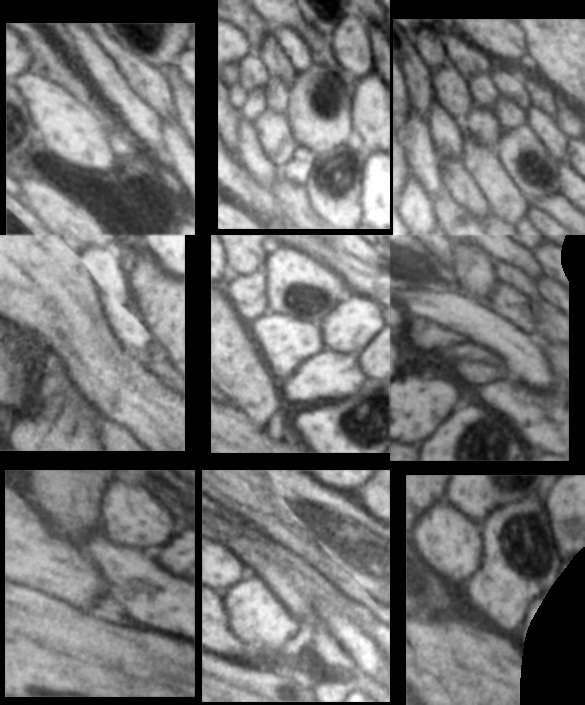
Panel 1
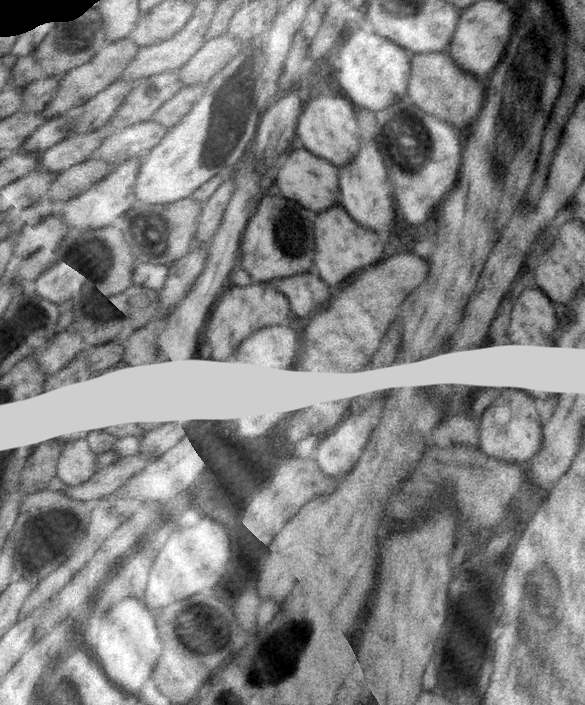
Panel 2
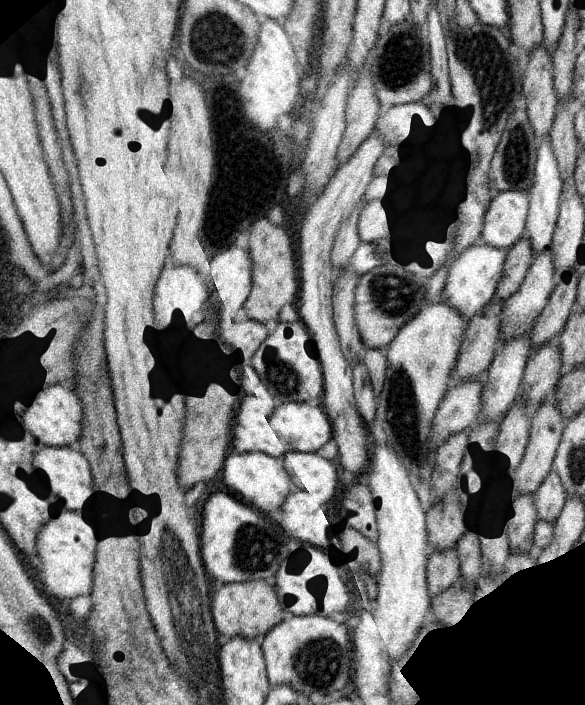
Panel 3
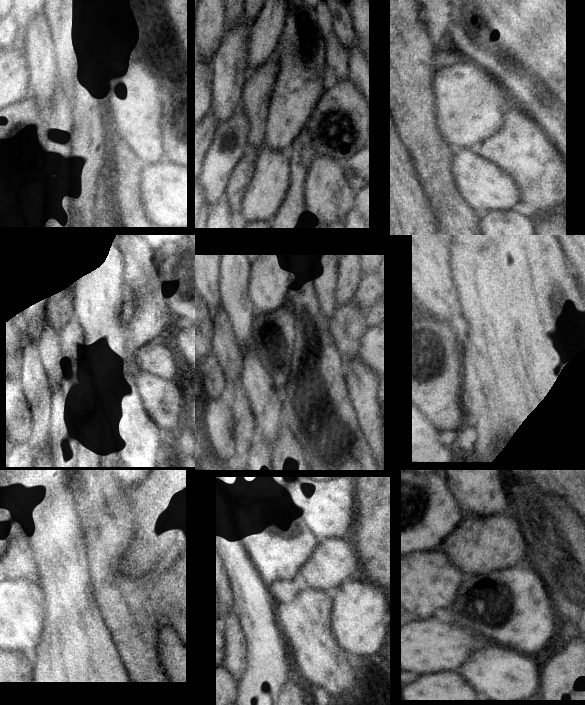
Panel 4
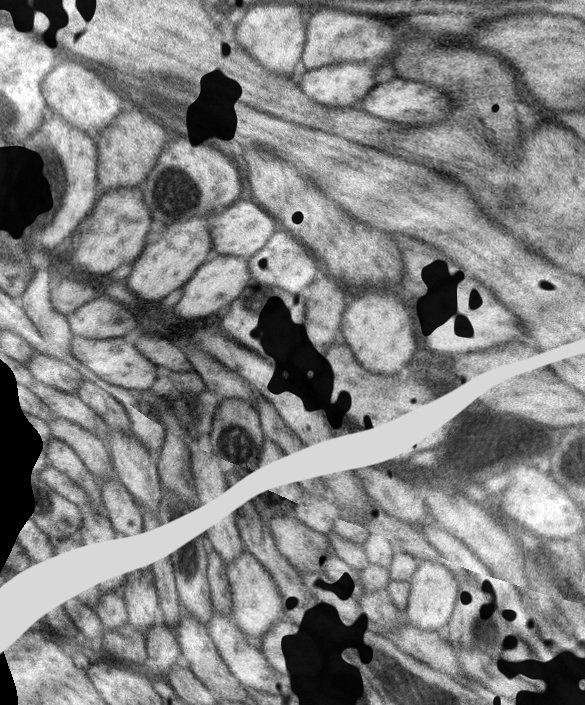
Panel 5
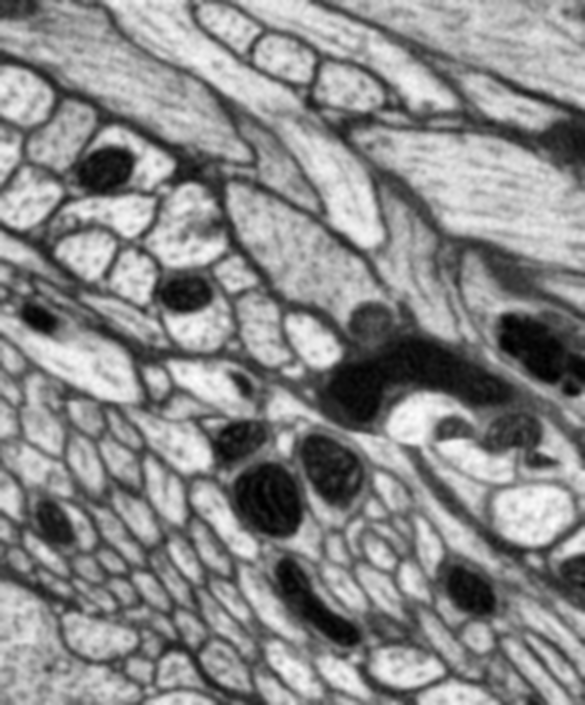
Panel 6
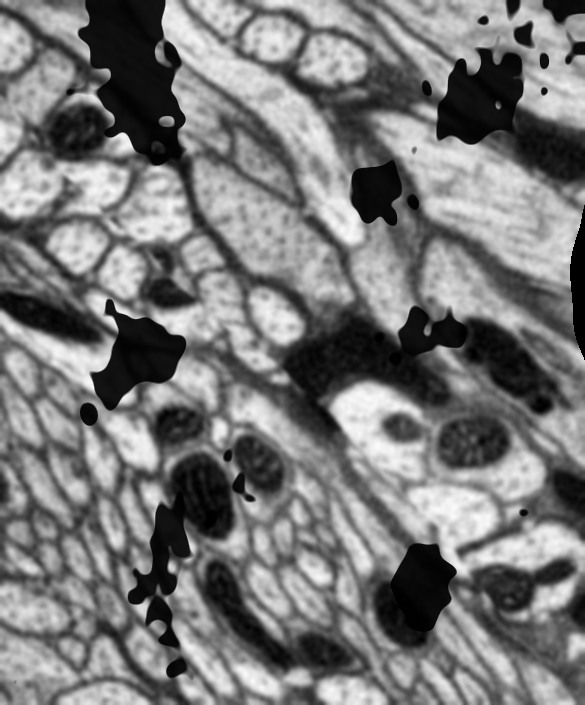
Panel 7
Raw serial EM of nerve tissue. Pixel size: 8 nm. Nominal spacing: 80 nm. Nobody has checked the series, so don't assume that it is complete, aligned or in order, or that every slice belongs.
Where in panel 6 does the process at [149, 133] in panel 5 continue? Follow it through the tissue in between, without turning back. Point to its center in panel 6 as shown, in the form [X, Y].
[58, 145]

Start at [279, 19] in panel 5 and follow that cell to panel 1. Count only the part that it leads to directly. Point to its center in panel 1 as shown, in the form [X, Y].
[255, 613]

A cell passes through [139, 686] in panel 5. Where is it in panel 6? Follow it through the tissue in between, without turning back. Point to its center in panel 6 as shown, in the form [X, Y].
[99, 639]

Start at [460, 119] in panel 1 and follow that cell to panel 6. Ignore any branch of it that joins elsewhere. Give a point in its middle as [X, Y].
[148, 587]

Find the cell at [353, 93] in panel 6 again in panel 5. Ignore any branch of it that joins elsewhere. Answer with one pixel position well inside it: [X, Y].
[400, 101]

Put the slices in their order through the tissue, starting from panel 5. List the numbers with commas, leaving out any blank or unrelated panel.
5, 4, 3, 1, 2, 7, 6

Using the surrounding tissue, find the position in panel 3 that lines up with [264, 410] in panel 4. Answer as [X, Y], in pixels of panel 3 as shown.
[537, 94]

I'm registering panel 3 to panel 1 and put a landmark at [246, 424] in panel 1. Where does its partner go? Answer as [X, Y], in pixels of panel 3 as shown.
[185, 426]

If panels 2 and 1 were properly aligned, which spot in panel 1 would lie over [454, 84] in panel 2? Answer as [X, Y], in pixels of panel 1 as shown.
[418, 497]

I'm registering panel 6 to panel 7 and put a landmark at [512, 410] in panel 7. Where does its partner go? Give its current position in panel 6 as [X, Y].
[546, 395]

